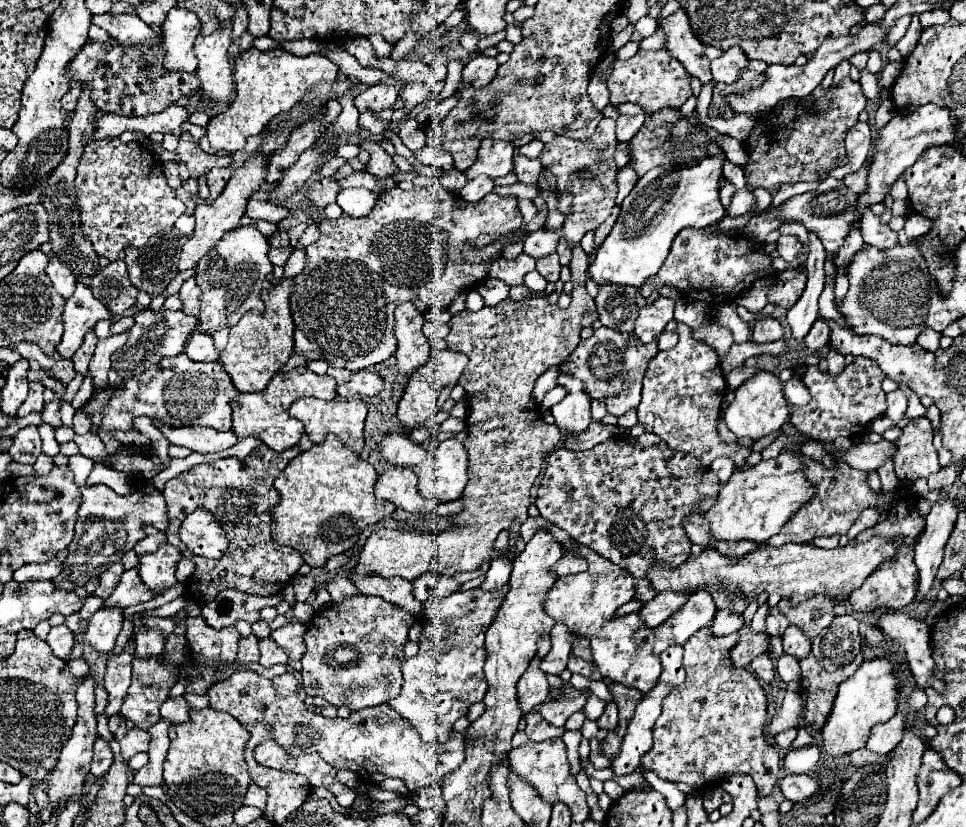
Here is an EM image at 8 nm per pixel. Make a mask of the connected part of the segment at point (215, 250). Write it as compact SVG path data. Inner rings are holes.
M244 225L230 229L216 243L216 247L212 247L198 261L196 281L202 289L200 323L204 325L204 333L212 335L220 327L236 325L240 317L250 309L258 309L260 313L264 311L264 305L260 303L260 289L266 275L272 273L268 251L270 251L268 239L254 225Z

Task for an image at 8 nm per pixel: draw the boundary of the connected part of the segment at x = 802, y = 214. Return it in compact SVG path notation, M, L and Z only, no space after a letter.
M828 177L826 181L820 183L820 189L808 191L804 195L796 195L792 199L788 199L786 203L782 203L780 207L768 207L760 213L768 213L772 217L780 217L784 223L796 221L796 223L804 223L804 227L818 235L818 239L824 243L824 249L832 255L838 253L838 249L844 245L844 239L848 237L848 233L852 231L852 227L860 225L862 215L858 213L858 193L852 193L842 179L836 177Z

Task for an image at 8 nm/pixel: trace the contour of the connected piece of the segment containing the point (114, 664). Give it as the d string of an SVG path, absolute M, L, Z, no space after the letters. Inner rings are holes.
M134 635L124 645L122 653L116 655L106 667L106 675L104 675L104 689L108 691L108 707L104 711L106 719L120 713L124 693L128 691L128 685L130 685L132 657L134 657L134 655L130 655L130 647L134 647Z

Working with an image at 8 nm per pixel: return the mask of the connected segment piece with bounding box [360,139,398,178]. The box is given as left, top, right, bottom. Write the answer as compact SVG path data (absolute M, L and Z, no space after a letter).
M364 139L360 141L360 147L370 153L370 161L366 165L366 171L379 178L391 177L398 172L392 157L376 141Z

